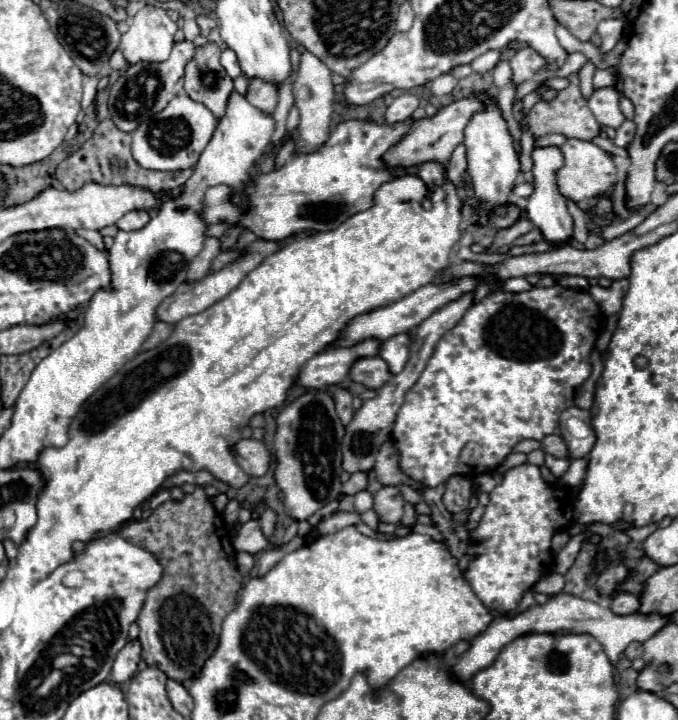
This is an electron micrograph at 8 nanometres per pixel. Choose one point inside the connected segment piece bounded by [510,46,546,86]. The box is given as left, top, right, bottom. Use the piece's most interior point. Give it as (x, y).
(526, 61)

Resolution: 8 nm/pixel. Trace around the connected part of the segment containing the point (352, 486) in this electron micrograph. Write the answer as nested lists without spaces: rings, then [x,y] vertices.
[[[356,472],[356,474],[352,474],[352,476],[350,476],[350,480],[348,480],[348,482],[344,482],[344,484],[342,484],[342,488],[340,488],[340,496],[356,494],[356,492],[364,490],[364,488],[366,488],[366,484],[368,484],[368,476],[366,476],[366,472]]]

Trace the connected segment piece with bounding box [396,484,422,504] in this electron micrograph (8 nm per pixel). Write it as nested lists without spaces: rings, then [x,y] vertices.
[[[398,484],[396,488],[400,488],[400,494],[402,494],[404,500],[410,502],[410,504],[418,504],[418,502],[422,500],[422,496],[420,496],[412,486],[408,486],[408,484]]]

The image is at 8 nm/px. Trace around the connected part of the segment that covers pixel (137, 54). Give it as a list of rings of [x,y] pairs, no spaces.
[[[144,6],[134,18],[130,28],[122,34],[120,50],[128,64],[138,62],[164,62],[174,46],[174,34],[178,26],[156,6]]]

